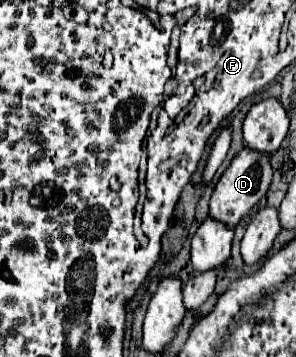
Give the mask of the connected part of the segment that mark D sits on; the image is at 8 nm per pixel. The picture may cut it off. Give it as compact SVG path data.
M241 149L213 191L209 215L213 215L215 221L223 221L225 225L231 225L231 229L235 229L237 223L245 217L245 213L249 213L259 203L259 199L267 195L269 183L271 183L269 157L249 149Z

